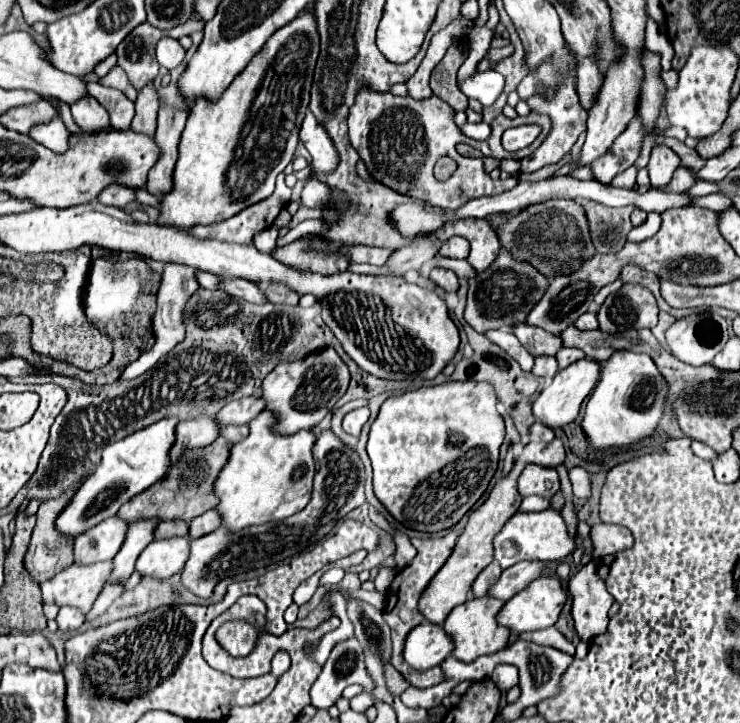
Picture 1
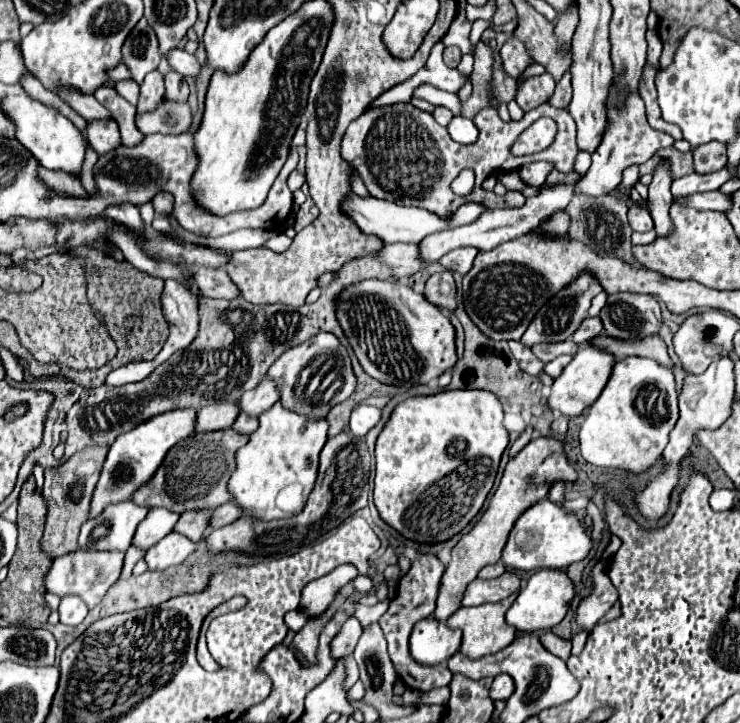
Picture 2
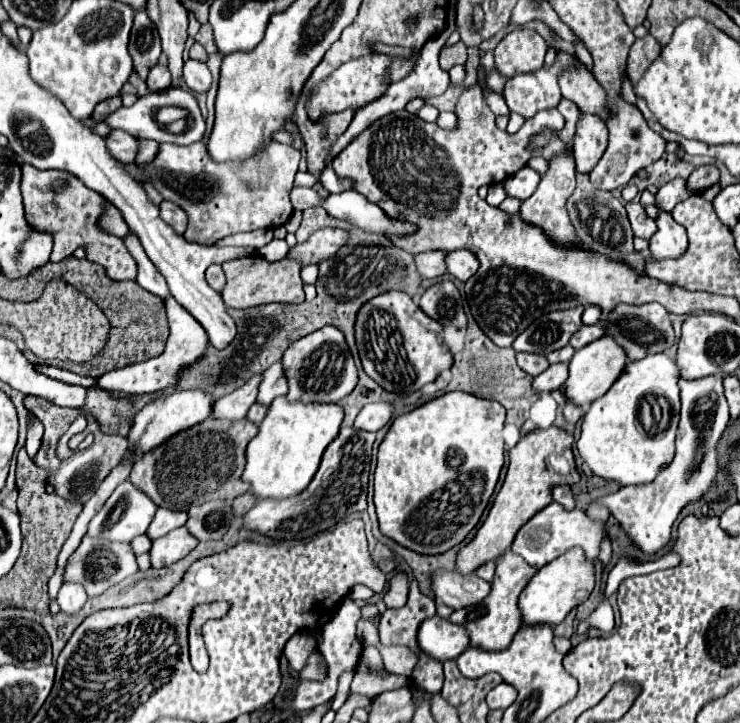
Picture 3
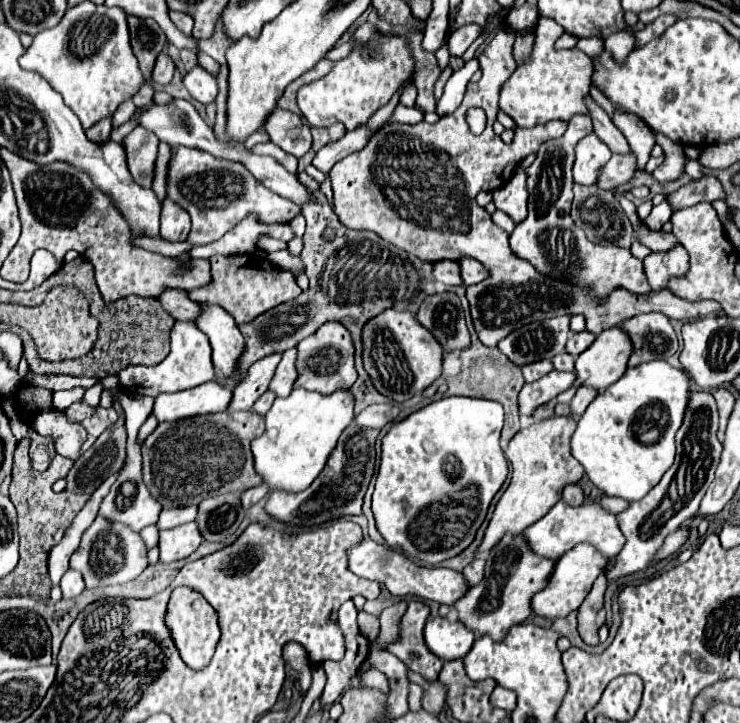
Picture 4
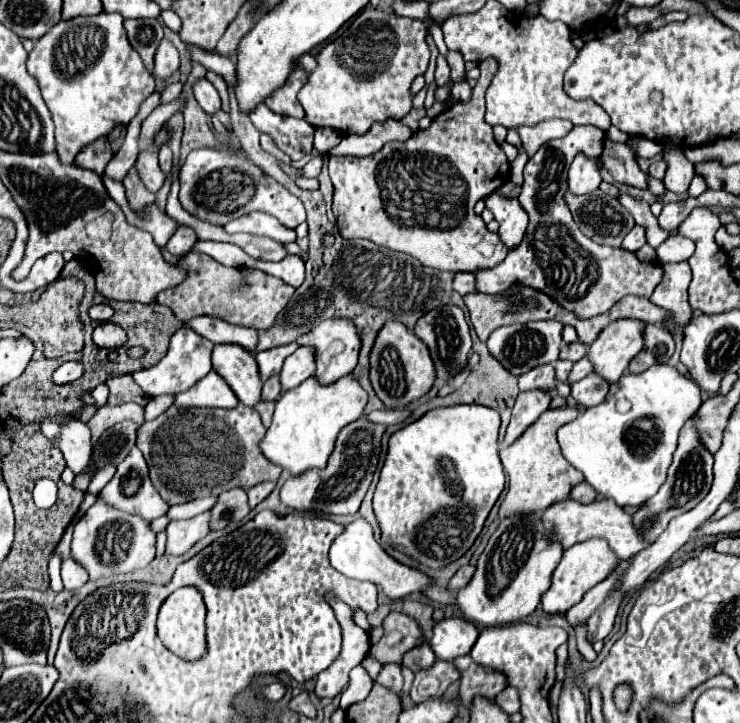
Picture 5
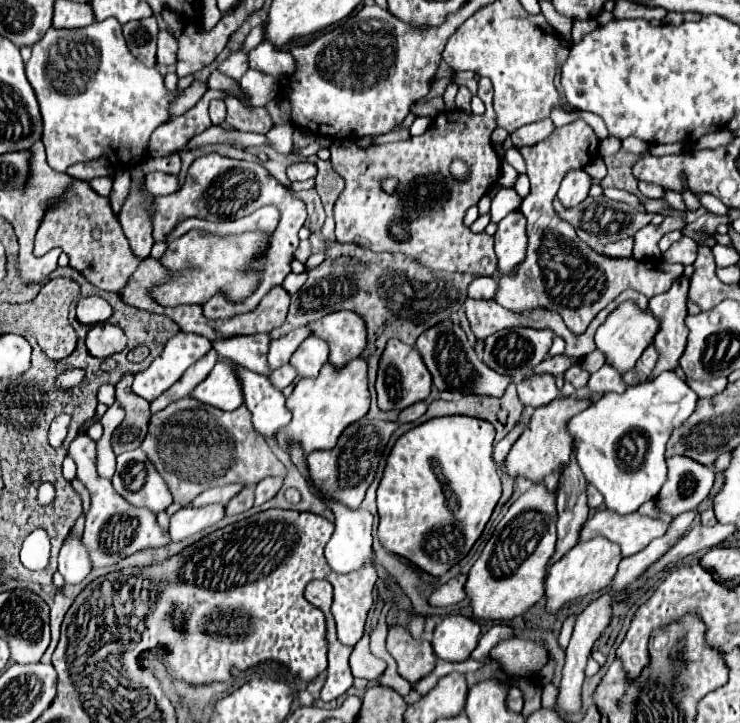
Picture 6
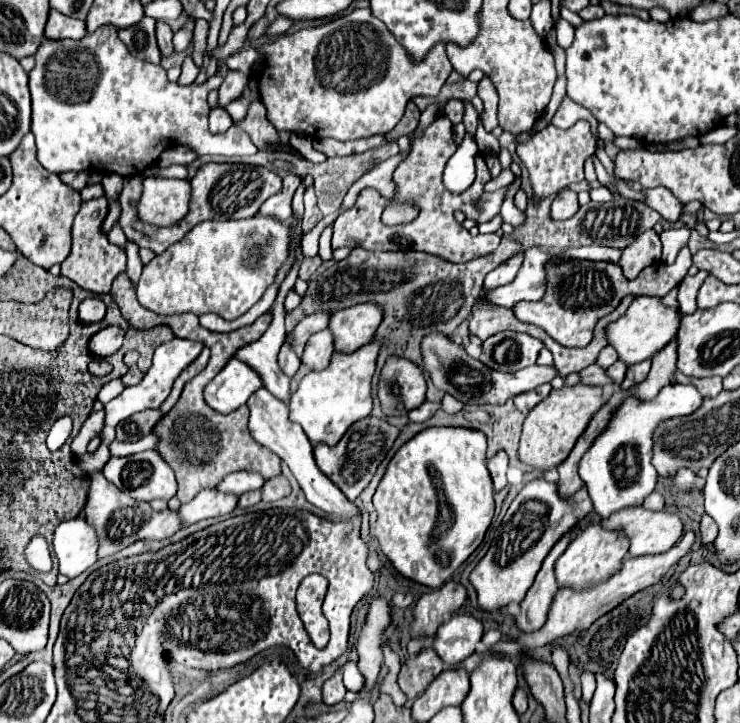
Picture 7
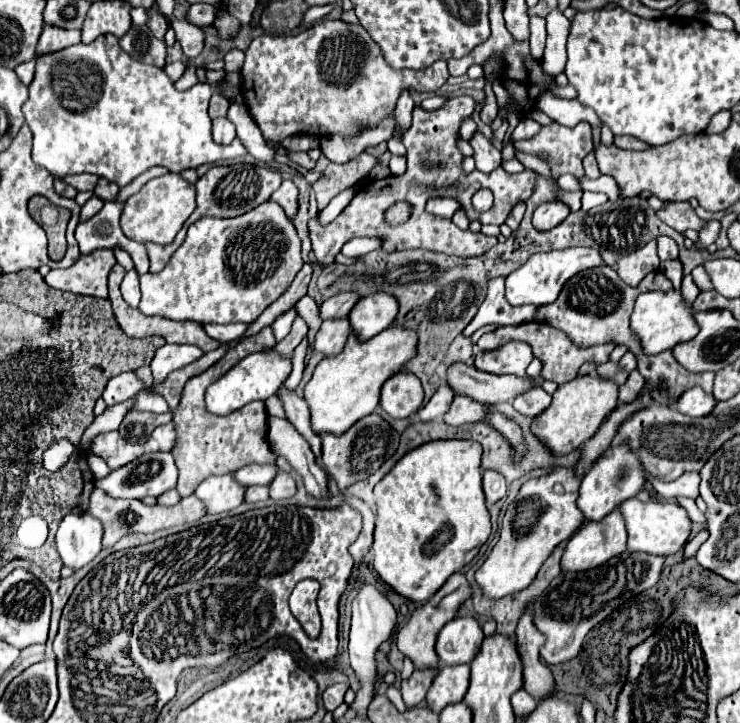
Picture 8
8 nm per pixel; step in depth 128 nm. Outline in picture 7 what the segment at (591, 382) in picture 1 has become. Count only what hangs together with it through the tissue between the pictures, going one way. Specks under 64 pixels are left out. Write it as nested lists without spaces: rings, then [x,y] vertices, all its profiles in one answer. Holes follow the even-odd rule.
[[[638,296],[632,300],[628,312],[606,328],[608,342],[610,342],[610,346],[616,348],[622,362],[626,362],[628,366],[638,364],[646,358],[652,358],[658,350],[662,350],[662,346],[666,346],[672,338],[676,338],[676,334],[680,330],[680,318],[682,318],[680,310],[662,304],[662,298]]]

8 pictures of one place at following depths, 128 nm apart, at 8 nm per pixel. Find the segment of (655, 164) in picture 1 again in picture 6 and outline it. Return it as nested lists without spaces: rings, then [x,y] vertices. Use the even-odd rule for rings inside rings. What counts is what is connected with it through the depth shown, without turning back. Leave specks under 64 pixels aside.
[[[680,276],[670,292],[662,296],[650,298],[648,308],[660,320],[660,330],[654,338],[654,346],[658,350],[658,362],[648,380],[654,380],[658,374],[666,370],[676,370],[678,360],[684,352],[688,330],[684,324],[686,318],[686,298],[688,298],[688,278]]]

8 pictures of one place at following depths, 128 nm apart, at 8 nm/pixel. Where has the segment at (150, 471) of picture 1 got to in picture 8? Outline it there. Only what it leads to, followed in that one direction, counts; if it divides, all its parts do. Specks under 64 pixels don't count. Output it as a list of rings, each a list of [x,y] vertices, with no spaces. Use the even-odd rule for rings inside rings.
[[[274,348],[268,350],[268,352],[250,354],[242,362],[238,362],[228,374],[224,374],[218,382],[208,386],[206,406],[208,406],[210,412],[214,412],[218,416],[224,416],[224,414],[230,414],[230,412],[242,408],[242,406],[246,406],[248,402],[266,400],[266,398],[270,398],[272,394],[278,392],[278,388],[290,376],[290,370],[292,370],[290,358],[278,354]]]

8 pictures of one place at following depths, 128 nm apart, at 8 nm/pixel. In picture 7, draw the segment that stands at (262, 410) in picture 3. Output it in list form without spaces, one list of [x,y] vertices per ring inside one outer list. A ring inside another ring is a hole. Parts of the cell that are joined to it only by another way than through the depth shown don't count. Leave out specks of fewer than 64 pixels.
[[[288,338],[288,340],[282,344],[282,348],[280,348],[278,364],[280,364],[282,372],[284,372],[286,376],[290,376],[290,378],[296,374],[296,370],[298,370],[298,366],[300,366],[300,360],[298,360],[298,356],[294,354],[294,350],[292,350],[292,346],[290,346],[290,338]]]

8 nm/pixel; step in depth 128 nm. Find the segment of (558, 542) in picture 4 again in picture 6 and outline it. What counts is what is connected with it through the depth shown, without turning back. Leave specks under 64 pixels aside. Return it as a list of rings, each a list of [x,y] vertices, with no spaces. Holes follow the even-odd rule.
[[[598,510],[592,518],[586,520],[580,540],[592,540],[596,536],[604,536],[616,544],[620,544],[624,556],[632,556],[644,550],[654,538],[666,534],[666,522],[642,516],[638,512],[632,514],[616,514],[612,510]]]

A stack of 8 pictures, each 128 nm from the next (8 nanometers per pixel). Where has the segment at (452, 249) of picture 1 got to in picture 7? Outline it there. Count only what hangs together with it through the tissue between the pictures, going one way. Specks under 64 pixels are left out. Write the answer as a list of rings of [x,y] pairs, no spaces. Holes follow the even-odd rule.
[[[586,120],[576,122],[568,130],[560,130],[556,126],[546,126],[544,130],[536,132],[530,140],[518,144],[518,156],[522,164],[530,172],[530,180],[534,186],[534,194],[538,198],[550,196],[558,192],[560,188],[568,186],[570,182],[582,182],[584,180],[584,160],[592,156],[596,150],[596,138],[592,134],[592,128]],[[682,246],[682,252],[678,252],[678,258],[674,264],[652,264],[644,268],[636,280],[626,280],[622,276],[622,270],[618,264],[610,262],[560,262],[548,266],[548,288],[546,296],[540,302],[518,302],[512,310],[514,316],[520,322],[530,322],[534,326],[540,326],[546,330],[558,344],[568,348],[582,348],[588,342],[592,342],[594,326],[600,318],[614,312],[620,300],[628,294],[632,296],[664,296],[674,286],[682,282],[682,278],[688,274],[688,268],[692,264],[688,246]]]

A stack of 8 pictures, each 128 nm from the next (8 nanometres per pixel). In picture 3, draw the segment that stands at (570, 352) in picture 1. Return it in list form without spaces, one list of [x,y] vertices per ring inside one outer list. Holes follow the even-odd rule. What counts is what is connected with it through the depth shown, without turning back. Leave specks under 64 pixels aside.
[[[550,364],[548,370],[544,370],[540,376],[534,378],[532,390],[538,390],[538,394],[560,390],[566,378],[568,378],[568,364]]]

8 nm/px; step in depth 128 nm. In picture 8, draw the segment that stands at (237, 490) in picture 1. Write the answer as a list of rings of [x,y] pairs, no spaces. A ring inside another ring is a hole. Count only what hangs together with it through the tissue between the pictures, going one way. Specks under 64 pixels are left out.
[[[390,326],[382,334],[362,342],[352,334],[346,348],[338,356],[322,358],[312,380],[304,388],[304,400],[312,412],[312,428],[316,434],[344,434],[354,422],[374,412],[380,400],[382,384],[400,372],[416,354],[416,330]]]

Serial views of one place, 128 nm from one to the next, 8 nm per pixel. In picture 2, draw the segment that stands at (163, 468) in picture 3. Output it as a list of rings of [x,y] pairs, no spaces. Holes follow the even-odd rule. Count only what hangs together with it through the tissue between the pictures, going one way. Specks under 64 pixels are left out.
[[[216,430],[216,432],[202,432],[192,434],[186,440],[178,442],[178,446],[172,446],[162,460],[162,466],[158,472],[154,472],[154,478],[146,482],[146,486],[140,486],[132,500],[140,506],[164,506],[172,512],[186,512],[186,510],[204,510],[204,508],[218,508],[220,504],[230,502],[228,492],[228,480],[236,466],[236,450],[248,442],[248,436],[238,434],[236,430]]]

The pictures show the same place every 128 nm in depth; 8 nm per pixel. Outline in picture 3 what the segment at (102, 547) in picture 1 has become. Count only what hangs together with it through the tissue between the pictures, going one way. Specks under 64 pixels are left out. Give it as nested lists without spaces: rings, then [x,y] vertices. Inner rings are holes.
[[[126,480],[112,492],[112,496],[106,500],[102,510],[92,518],[88,536],[130,542],[132,538],[136,538],[148,530],[148,526],[156,514],[156,508],[158,506],[146,494],[142,494],[142,490],[138,490],[130,480]],[[120,502],[126,502],[124,510],[120,514],[120,520],[114,524],[108,524],[110,512]]]

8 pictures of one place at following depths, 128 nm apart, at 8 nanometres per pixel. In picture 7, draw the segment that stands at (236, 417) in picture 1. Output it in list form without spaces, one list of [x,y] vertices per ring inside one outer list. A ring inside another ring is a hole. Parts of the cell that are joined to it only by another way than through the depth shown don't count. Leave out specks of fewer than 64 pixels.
[[[320,330],[308,340],[302,362],[308,364],[312,370],[322,370],[328,366],[332,354],[334,354],[334,338],[330,330]]]

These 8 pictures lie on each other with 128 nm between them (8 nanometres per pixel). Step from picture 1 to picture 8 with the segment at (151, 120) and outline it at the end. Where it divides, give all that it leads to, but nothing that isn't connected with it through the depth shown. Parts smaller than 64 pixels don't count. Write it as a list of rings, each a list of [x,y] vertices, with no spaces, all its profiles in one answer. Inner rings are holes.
[[[156,6],[148,8],[148,22],[146,22],[146,26],[150,28],[150,32],[152,32],[158,40],[162,40],[162,38],[164,38],[164,32],[168,30],[168,22],[166,22],[166,18],[160,14],[160,10],[158,10]]]

